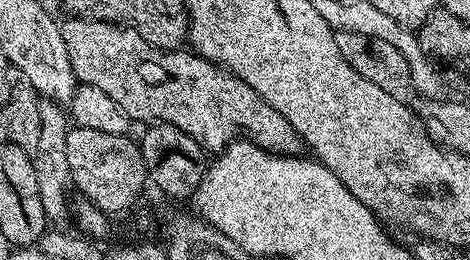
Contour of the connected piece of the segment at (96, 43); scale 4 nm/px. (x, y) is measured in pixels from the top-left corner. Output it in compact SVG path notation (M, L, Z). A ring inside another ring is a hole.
M70 16L66 21L63 19L60 27L75 81L88 86L100 86L104 94L109 94L115 100L116 106L129 114L131 121L171 124L184 130L184 134L196 138L199 146L207 150L221 150L235 140L249 140L257 148L284 156L296 156L303 151L302 137L292 122L280 114L280 110L272 110L272 106L268 106L268 102L264 102L256 90L252 90L220 65L205 60L203 56L190 50L154 48L130 28L99 20L84 20L80 16Z

